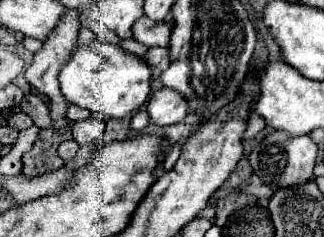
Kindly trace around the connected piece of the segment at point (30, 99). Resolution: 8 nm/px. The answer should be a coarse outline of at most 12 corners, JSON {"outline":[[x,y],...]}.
{"outline":[[28,93],[20,102],[39,128],[51,128],[48,106]]}

